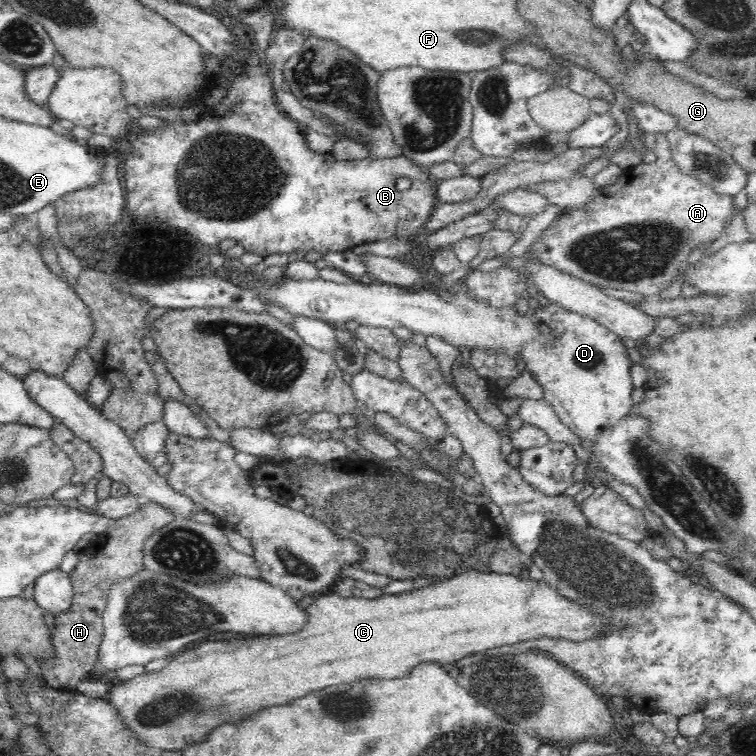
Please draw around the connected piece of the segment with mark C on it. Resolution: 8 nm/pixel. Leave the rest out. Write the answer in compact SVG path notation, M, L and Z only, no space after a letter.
M474 569L462 574L457 574L449 578L449 580L444 579L435 584L404 591L400 594L383 594L378 598L361 598L356 596L344 598L344 596L340 596L340 594L333 589L319 594L319 597L316 595L316 599L308 608L304 609L304 611L306 615L306 626L304 626L302 630L298 630L298 632L288 634L278 633L272 636L264 635L258 636L258 638L248 638L248 640L234 640L234 642L204 642L204 644L200 644L199 642L195 647L170 658L166 668L162 668L162 670L157 670L156 672L146 672L144 676L138 676L138 678L130 680L130 682L124 682L114 686L112 690L110 690L107 699L110 704L120 709L122 719L128 721L130 729L134 729L147 746L184 751L201 744L214 728L218 728L218 726L222 726L222 724L228 724L232 716L234 716L234 718L236 718L238 714L240 714L240 716L250 716L250 714L260 712L262 708L268 708L268 706L290 704L292 700L302 698L302 696L306 696L306 694L310 694L310 692L314 692L314 690L318 690L318 688L326 688L326 686L334 686L334 684L350 682L350 680L362 680L362 676L408 676L408 674L412 672L412 668L423 662L432 661L440 664L452 663L479 652L486 652L486 650L490 650L490 648L500 648L500 646L508 646L508 644L538 639L543 636L564 637L564 639L581 641L582 639L597 635L602 629L604 629L604 631L611 629L607 628L607 620L605 620L605 618L597 618L597 616L593 616L591 612L587 612L585 608L581 608L579 604L567 602L563 596L559 596L555 590L551 590L551 588L543 582L543 579L536 581L530 579L527 575L523 578L516 578L510 574L500 575L494 572L484 573Z

